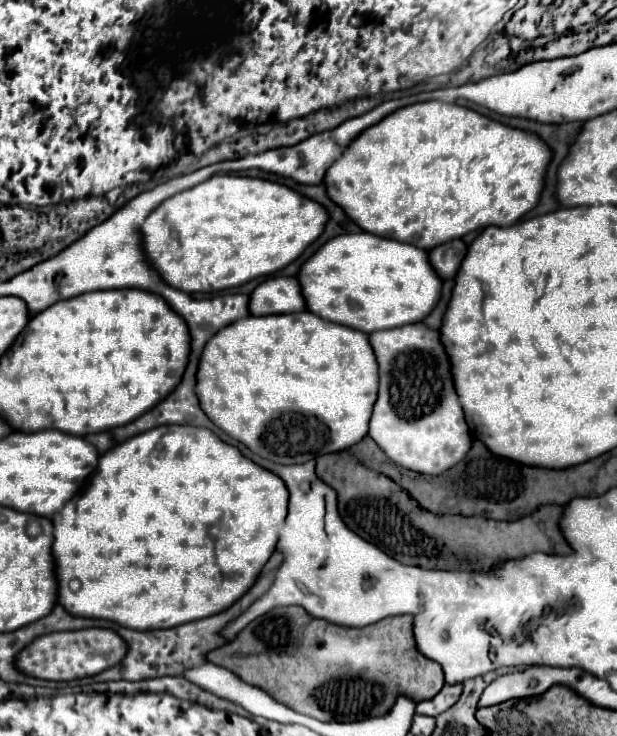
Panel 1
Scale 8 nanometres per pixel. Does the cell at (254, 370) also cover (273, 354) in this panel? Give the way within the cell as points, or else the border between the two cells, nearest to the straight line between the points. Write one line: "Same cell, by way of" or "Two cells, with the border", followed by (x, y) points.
Same cell, by way of (268, 374)

